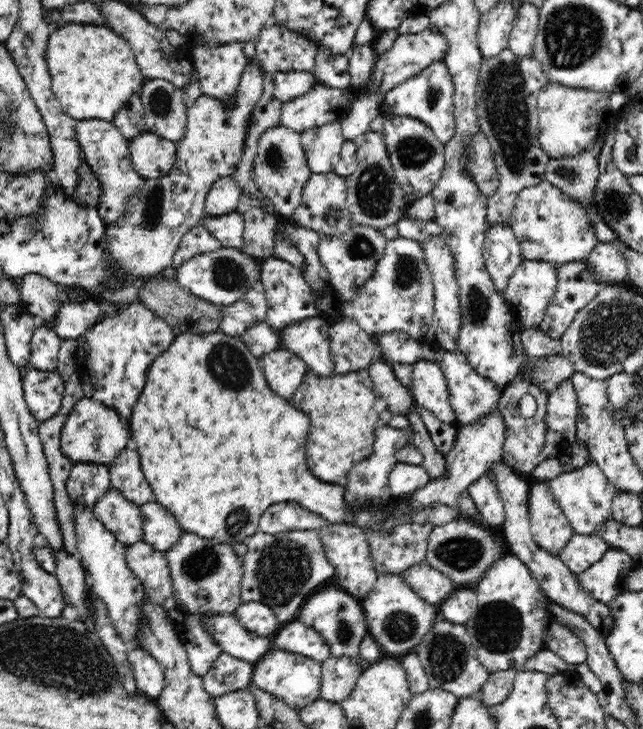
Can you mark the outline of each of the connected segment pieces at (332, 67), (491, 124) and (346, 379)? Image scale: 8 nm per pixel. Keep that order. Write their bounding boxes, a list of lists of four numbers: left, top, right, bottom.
[[312,47,351,89],[476,48,550,227],[286,368,381,483]]

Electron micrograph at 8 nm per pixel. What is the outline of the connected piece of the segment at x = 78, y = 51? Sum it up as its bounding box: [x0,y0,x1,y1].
[45,23,146,122]

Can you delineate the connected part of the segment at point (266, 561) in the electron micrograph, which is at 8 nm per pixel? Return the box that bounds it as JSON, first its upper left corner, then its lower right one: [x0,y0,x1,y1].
[240,529,336,625]

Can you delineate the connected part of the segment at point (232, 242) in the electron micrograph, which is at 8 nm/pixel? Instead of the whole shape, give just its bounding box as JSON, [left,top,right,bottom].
[200,212,244,249]

